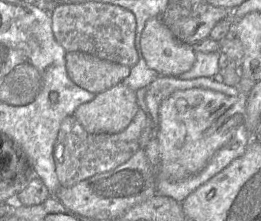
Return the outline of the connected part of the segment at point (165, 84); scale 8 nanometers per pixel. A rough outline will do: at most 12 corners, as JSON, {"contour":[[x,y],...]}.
{"contour":[[160,76],[146,87],[149,119],[157,132],[161,102],[175,91],[210,89],[229,96],[237,87],[211,77]]}

